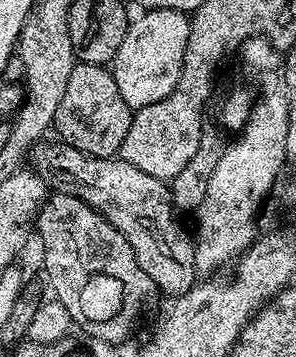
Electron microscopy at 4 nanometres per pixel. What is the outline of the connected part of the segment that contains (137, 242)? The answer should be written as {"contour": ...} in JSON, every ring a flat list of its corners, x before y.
{"contour":[[62,143,45,144,35,145,29,154,30,164,44,186,81,199,90,209,113,223,113,227,125,235,129,247,133,247,141,271,153,279,160,294,168,293,168,298,174,299,196,285,195,243,192,234,188,230,186,233,175,218,168,182,153,179,153,175,137,171,137,167,122,159,90,157]]}

